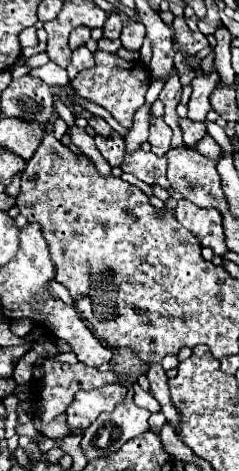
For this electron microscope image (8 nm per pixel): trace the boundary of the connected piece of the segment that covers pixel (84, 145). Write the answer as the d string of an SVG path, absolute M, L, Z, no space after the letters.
M73 124L73 126L69 126L67 134L69 134L69 138L71 138L71 144L75 144L87 158L91 158L91 160L95 162L95 166L99 168L99 172L103 172L103 176L105 176L105 174L111 174L111 166L107 164L107 160L103 160L103 156L101 156L99 150L95 148L93 138L91 138L83 128L77 128L77 126Z

